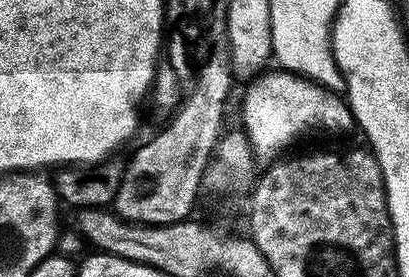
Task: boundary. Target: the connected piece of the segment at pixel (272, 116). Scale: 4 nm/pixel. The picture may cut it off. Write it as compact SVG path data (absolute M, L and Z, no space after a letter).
M276 71L260 75L248 90L243 104L243 130L260 165L274 165L297 140L311 130L343 132L354 127L354 114L342 97L296 74Z

